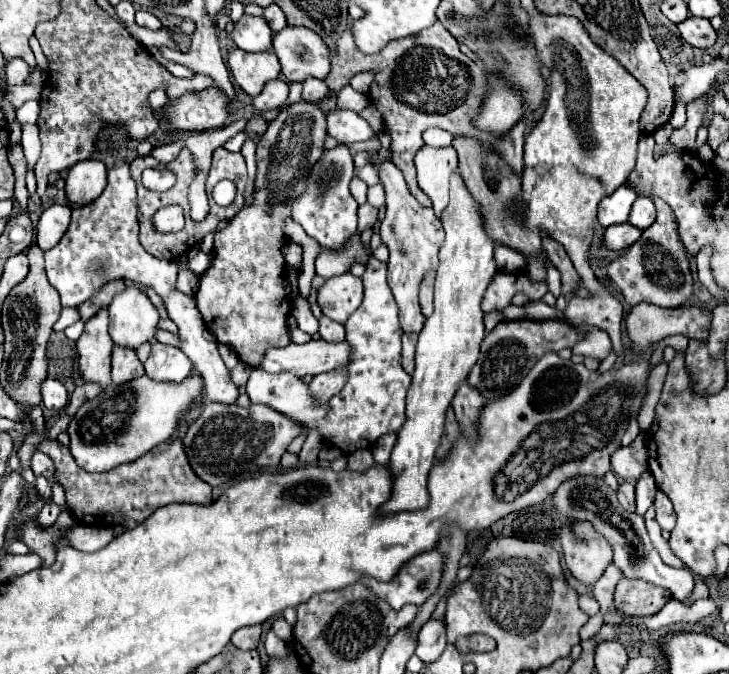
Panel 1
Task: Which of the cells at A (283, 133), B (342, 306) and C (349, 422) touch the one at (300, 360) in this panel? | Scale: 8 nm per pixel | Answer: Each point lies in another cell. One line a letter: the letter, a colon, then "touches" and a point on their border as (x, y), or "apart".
A: touches (272, 348)
B: apart
C: touches (279, 372)

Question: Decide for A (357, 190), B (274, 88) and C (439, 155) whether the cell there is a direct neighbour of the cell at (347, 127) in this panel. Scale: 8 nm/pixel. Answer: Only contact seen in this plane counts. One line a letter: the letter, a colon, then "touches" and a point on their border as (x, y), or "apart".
A: apart
B: apart
C: apart

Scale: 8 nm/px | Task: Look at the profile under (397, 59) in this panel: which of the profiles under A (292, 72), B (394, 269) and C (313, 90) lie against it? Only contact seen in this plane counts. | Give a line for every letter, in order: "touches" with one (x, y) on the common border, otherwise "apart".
A: touches (330, 67)
B: touches (407, 185)
C: touches (327, 85)

